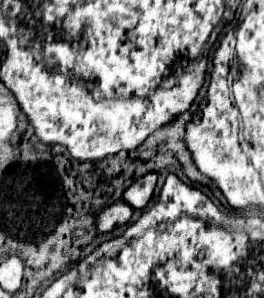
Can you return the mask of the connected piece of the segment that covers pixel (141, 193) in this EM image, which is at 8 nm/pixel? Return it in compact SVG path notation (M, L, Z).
M149 172L147 176L139 178L135 184L131 184L125 194L123 194L123 200L129 202L133 208L145 208L151 198L153 198L153 190L155 190L155 184L157 184L157 178L159 174L157 172Z

